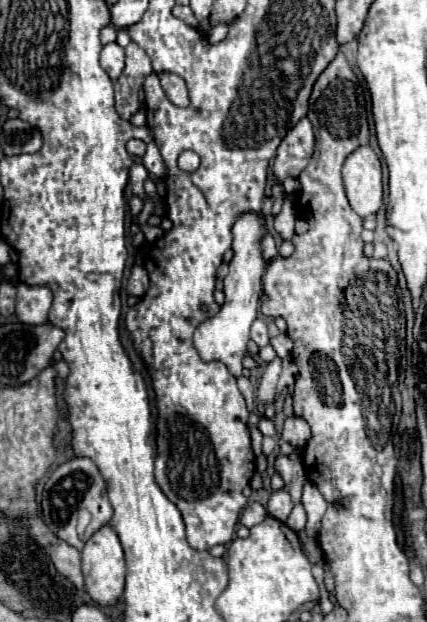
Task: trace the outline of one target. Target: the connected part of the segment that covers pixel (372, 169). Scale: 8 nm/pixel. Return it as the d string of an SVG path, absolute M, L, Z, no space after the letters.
M370 146L356 148L346 158L342 176L346 180L348 202L358 216L366 218L382 208L382 168L380 158Z

